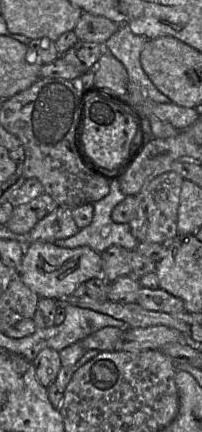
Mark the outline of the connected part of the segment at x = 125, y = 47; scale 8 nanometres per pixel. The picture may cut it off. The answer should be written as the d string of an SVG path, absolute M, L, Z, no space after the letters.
M119 24L119 29L104 44L105 50L114 55L126 68L129 82L145 90L147 96L157 103L169 103L171 100L161 93L144 72L140 63L140 54L147 42L146 37L134 34L126 24Z

